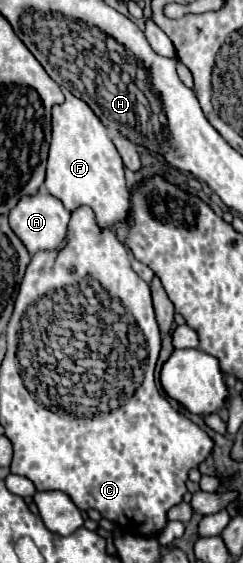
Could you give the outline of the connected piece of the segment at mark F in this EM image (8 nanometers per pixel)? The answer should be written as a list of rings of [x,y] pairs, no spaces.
[[[62,88],[62,92],[64,102],[54,104],[52,108],[52,140],[44,188],[52,196],[58,196],[70,212],[78,206],[90,206],[96,214],[98,226],[110,228],[114,222],[124,220],[130,208],[130,192],[124,178],[122,158],[108,136],[106,126],[92,108],[70,90]]]

